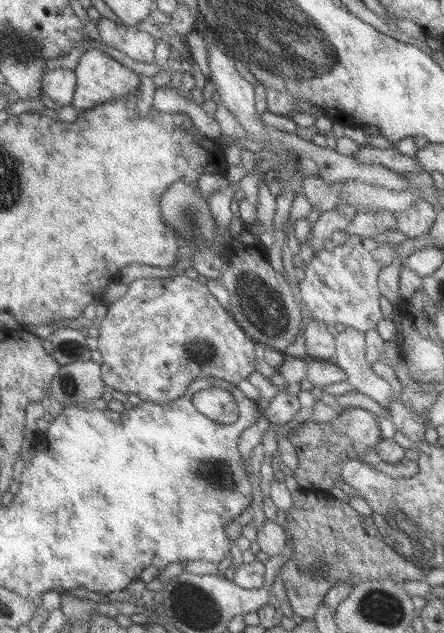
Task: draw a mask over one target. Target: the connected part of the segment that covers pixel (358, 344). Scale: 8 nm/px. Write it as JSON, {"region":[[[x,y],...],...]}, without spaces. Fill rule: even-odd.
{"region":[[[341,327],[333,330],[334,355],[330,362],[344,371],[350,389],[370,397],[388,409],[390,385],[374,374],[364,360],[364,333],[356,328]]]}

